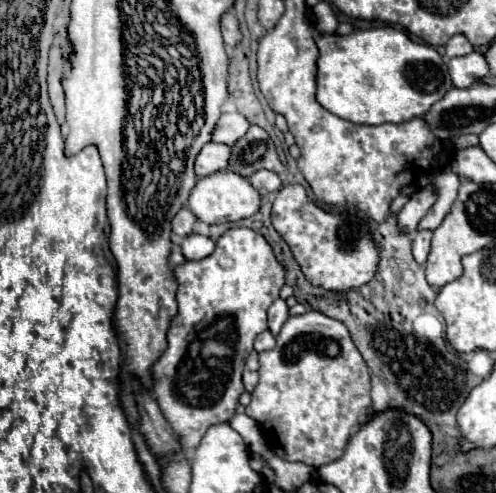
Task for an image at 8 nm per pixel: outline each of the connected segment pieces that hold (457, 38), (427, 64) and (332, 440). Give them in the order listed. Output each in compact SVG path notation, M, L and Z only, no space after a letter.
M454 35L446 43L446 55L448 57L460 57L460 55L468 55L472 51L474 51L474 47L468 43L468 39L464 35Z
M370 27L350 35L318 33L314 41L318 45L316 101L352 123L380 125L422 117L454 87L440 53L432 45L412 41L396 27Z
M320 311L290 317L276 337L276 347L260 353L260 381L252 391L246 415L260 425L270 449L278 457L286 461L302 461L316 469L336 461L344 453L350 435L370 415L368 367L344 323Z

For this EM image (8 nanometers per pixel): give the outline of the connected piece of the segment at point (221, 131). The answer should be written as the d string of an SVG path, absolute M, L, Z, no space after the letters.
M238 111L224 113L218 119L218 125L214 129L212 141L232 147L238 139L242 139L248 133L248 127L250 127L250 123L248 123L248 119L242 113L238 113Z

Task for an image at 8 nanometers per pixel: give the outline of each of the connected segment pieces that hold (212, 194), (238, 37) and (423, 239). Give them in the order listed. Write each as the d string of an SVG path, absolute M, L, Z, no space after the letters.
M218 171L196 183L188 199L188 207L200 221L214 225L214 223L234 223L256 215L260 211L260 201L262 201L260 193L250 185L248 179L232 171Z
M230 11L222 17L222 35L224 35L224 43L228 47L236 47L242 41L242 33L240 33L238 19L236 19L234 11Z
M418 231L414 241L412 241L412 255L420 265L424 265L426 259L428 259L430 239L432 239L432 231Z

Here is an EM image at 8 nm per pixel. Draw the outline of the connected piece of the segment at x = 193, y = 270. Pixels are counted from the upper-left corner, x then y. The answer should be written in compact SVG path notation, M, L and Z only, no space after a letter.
M246 227L228 229L216 241L216 251L208 259L186 261L174 269L174 275L178 281L178 315L168 329L168 349L154 365L154 397L172 431L180 437L182 447L196 449L210 425L228 421L234 415L238 397L244 391L244 361L254 349L256 335L268 327L266 311L286 283L286 275L266 237Z

